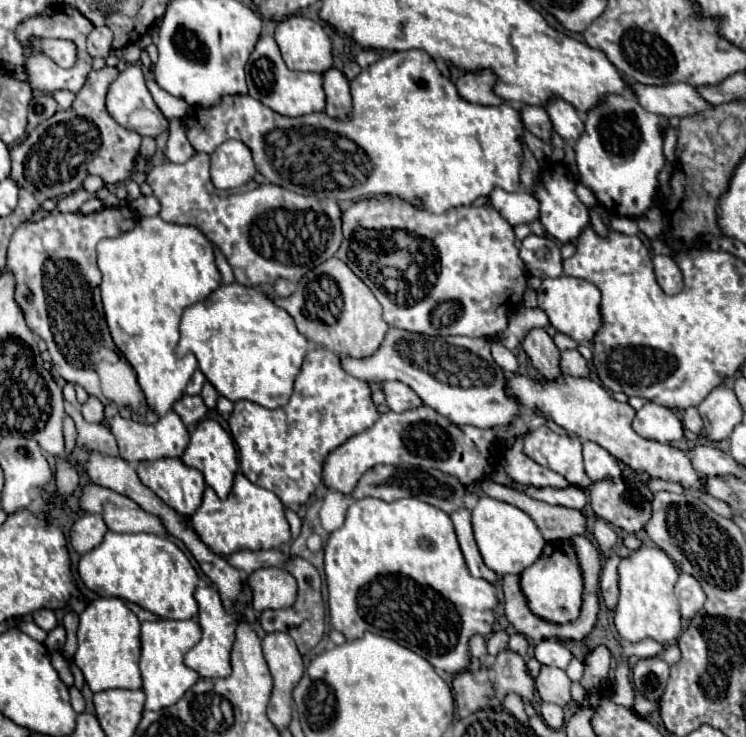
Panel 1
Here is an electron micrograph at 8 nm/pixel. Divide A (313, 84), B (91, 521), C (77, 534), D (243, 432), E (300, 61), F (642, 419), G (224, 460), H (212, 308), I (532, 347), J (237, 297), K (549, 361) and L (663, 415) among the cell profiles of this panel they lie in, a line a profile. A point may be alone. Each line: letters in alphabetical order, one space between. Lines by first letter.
A
B C
D
E
F L
G
H J
I K

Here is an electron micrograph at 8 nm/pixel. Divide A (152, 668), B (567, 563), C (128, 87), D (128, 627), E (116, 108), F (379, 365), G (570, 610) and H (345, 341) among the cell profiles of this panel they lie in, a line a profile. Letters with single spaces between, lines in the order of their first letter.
A
B G
C E
D
F
H

